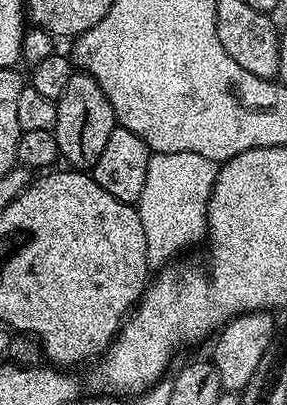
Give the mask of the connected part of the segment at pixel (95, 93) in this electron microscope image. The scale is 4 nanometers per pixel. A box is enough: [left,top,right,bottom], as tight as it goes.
[53,70,116,170]

